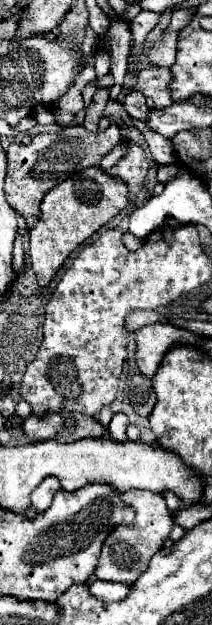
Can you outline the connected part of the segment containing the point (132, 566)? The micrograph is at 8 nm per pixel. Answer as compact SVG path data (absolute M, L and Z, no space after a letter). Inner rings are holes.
M133 490L133 492L125 492L123 502L129 502L135 508L137 520L131 526L115 526L115 530L109 534L109 538L103 544L103 552L101 552L101 560L95 570L95 576L99 580L133 584L141 576L141 572L145 572L153 554L157 554L163 542L169 538L173 520L171 520L169 508L165 506L165 500L159 494Z

